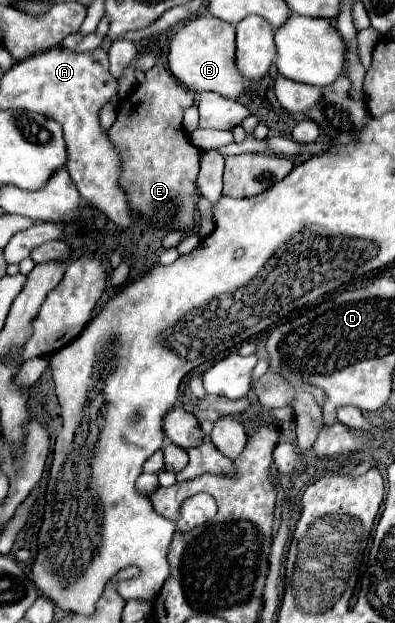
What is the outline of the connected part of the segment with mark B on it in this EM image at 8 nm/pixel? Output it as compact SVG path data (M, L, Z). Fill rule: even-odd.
M195 16L183 24L171 38L167 64L171 74L191 92L217 92L227 98L237 98L249 82L235 70L235 26L215 16Z

